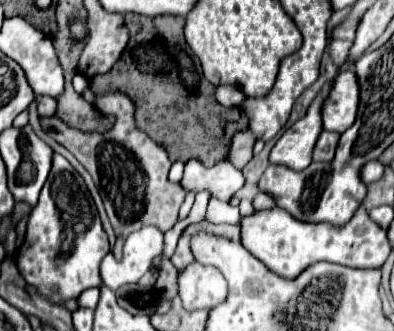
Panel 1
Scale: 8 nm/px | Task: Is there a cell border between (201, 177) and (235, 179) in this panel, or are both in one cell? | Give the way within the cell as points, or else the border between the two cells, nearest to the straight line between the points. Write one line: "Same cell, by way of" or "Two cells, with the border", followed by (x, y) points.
Same cell, by way of (217, 182)

